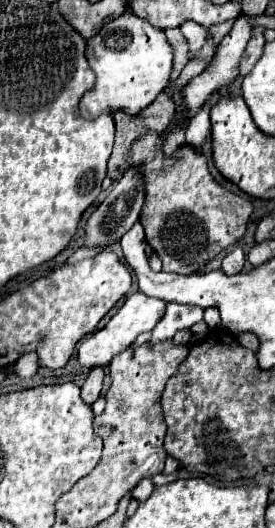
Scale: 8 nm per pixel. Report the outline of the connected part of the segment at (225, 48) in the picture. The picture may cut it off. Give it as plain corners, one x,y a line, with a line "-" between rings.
237,17
231,33
225,35
223,41
219,43
219,49
217,49
213,63
199,77
191,79
191,83
183,89
185,109
189,113
189,119
207,101
207,97
213,91
235,81
235,77
239,75
237,63
241,59
241,53
243,53
249,37
251,37
249,33
251,33
251,25
247,23
247,19

